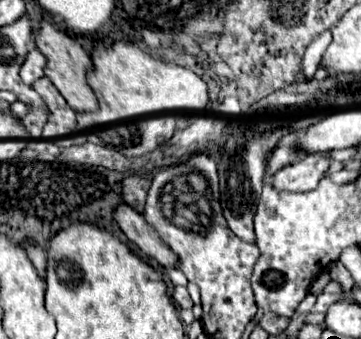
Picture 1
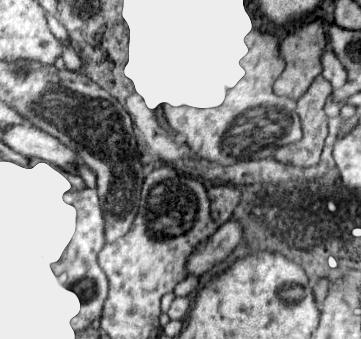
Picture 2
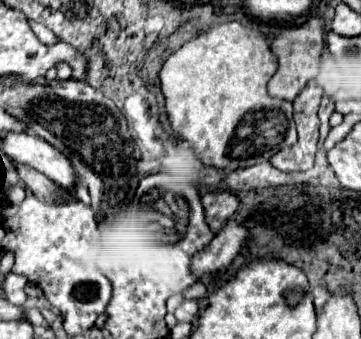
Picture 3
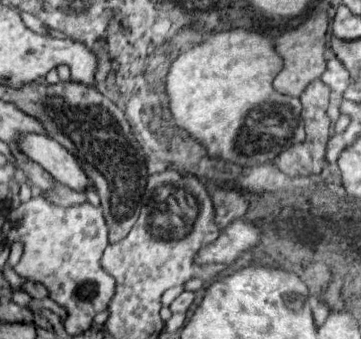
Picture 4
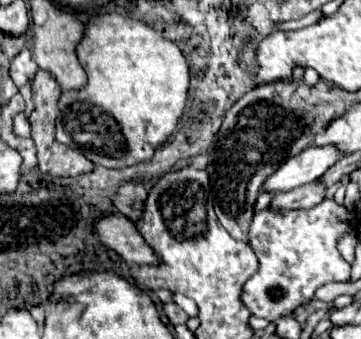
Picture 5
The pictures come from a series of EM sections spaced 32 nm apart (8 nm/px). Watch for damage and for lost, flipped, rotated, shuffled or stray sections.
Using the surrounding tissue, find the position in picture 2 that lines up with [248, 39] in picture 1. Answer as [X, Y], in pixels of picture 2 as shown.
[117, 35]

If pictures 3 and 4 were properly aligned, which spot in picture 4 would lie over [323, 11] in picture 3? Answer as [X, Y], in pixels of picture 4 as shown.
[323, 10]

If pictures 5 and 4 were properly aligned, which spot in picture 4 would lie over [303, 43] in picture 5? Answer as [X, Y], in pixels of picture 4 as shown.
[55, 51]

